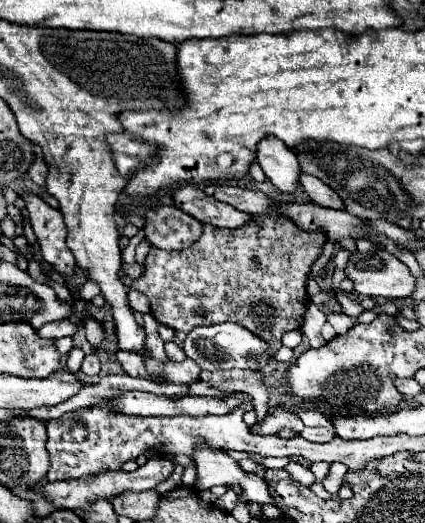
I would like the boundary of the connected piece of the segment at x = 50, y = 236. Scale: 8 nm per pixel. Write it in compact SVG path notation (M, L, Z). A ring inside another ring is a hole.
M18 191L18 195L26 201L26 211L30 215L44 261L52 263L52 267L62 275L74 271L76 261L72 251L66 247L66 225L62 223L62 213L46 205L34 193Z

